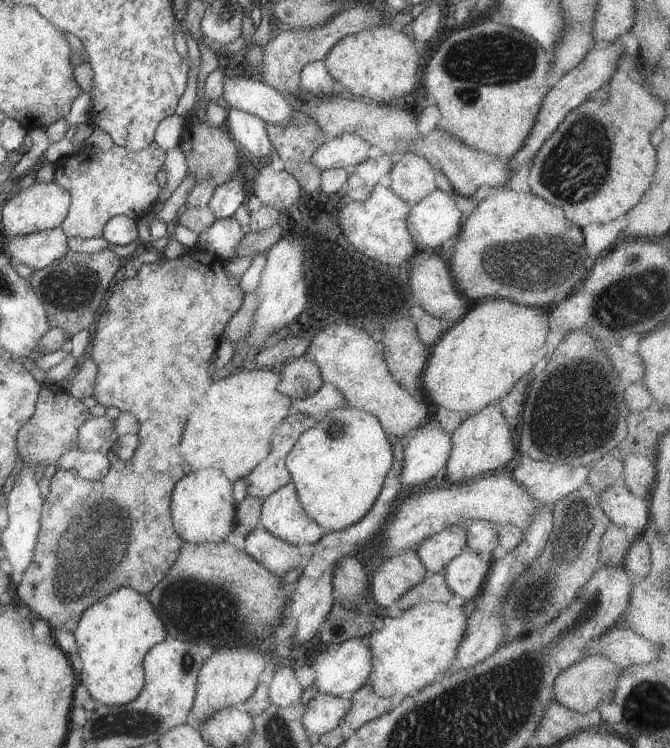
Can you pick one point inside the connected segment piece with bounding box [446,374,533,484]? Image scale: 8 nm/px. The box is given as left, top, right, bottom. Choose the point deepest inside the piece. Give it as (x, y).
(482, 444)

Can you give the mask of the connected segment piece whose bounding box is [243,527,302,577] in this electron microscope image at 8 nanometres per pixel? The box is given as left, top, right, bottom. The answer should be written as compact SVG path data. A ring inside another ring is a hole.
M261 527L248 534L243 551L257 560L268 572L280 577L298 568L302 562L298 546L292 546L289 542L272 536Z

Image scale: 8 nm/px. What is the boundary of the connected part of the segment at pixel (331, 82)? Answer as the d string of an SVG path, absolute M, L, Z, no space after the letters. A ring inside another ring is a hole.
M323 60L304 65L301 70L299 89L306 97L333 96L343 94L345 91L345 88L330 76Z

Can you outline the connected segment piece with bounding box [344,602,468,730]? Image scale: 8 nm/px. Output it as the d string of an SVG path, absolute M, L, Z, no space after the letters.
M427 602L417 604L405 610L400 618L385 617L384 628L368 635L368 648L372 652L372 672L368 682L362 688L354 691L350 696L352 706L350 712L346 714L344 721L350 724L352 730L358 730L367 722L376 720L380 716L390 712L396 700L408 696L414 696L416 692L424 687L440 681L450 670L452 660L456 658L458 645L464 640L466 628L468 628L468 617L462 607L449 606L442 602Z

